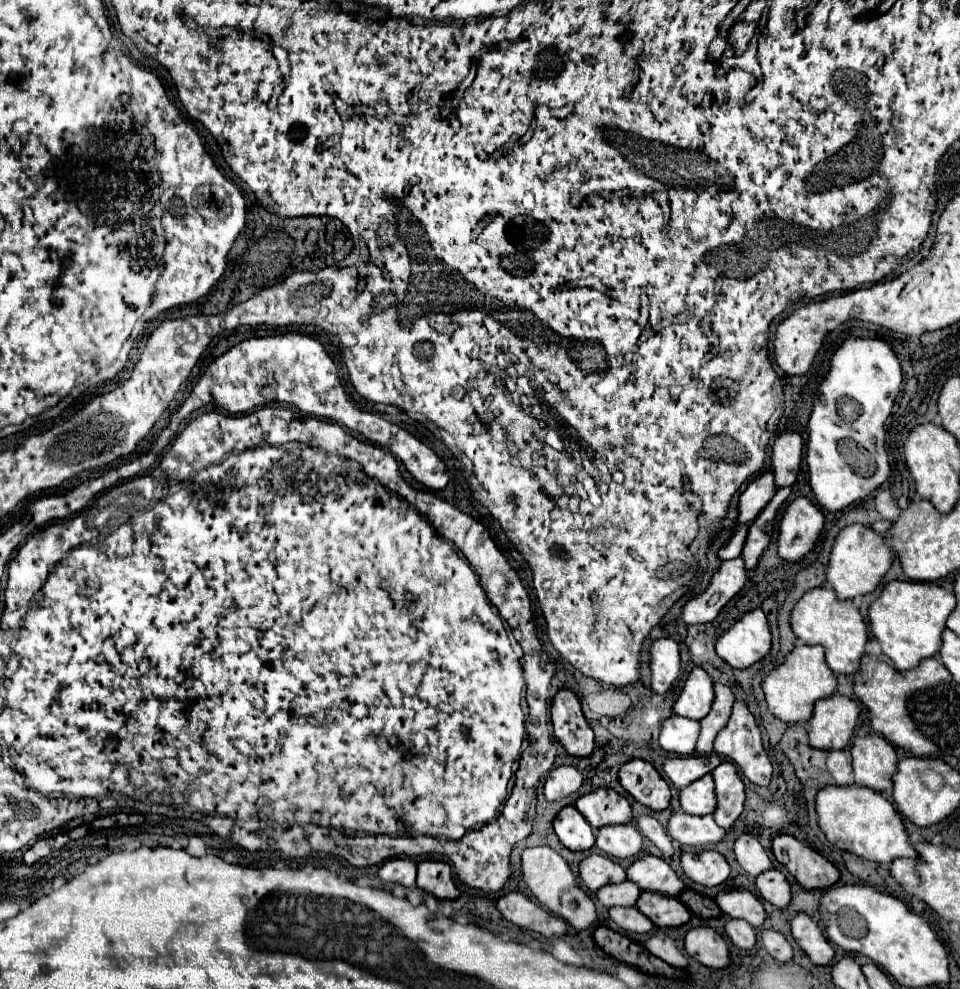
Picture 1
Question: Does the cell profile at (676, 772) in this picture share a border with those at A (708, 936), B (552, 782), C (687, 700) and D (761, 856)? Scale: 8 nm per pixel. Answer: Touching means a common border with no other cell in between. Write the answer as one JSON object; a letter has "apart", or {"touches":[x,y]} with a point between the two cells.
{"A":"apart","B":"apart","C":"apart","D":"apart"}

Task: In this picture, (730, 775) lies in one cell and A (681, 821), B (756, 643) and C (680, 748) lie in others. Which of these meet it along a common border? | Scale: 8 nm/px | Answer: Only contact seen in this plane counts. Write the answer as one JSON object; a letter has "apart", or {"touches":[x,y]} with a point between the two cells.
{"A":{"touches":[718,824]},"B":"apart","C":"apart"}

